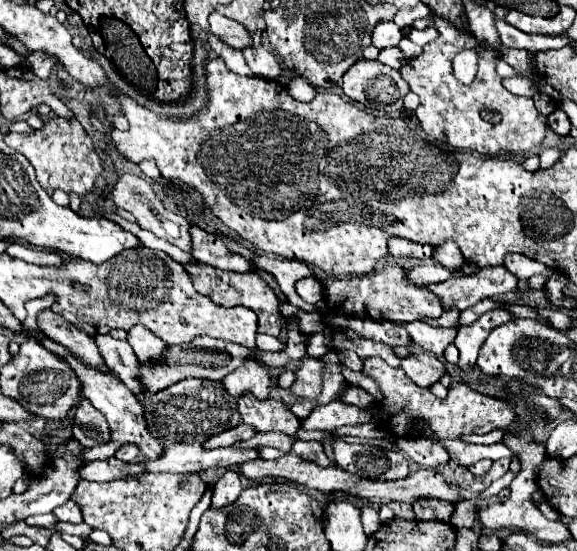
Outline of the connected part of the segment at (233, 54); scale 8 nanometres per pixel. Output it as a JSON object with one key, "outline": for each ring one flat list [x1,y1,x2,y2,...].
{"outline":[[210,37,208,39,210,47,216,51,216,55,226,63,226,67,232,71,232,73,238,73,238,75,246,75,246,77,252,77,252,69,248,69,244,57,242,57,242,51,238,49,232,49,230,45,224,45,222,41,216,41,216,37]]}

